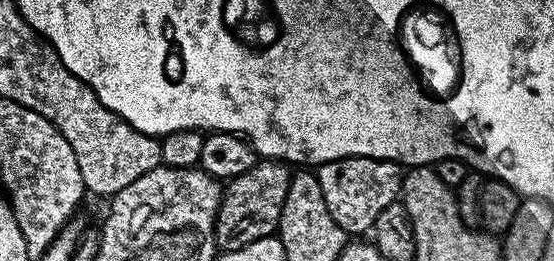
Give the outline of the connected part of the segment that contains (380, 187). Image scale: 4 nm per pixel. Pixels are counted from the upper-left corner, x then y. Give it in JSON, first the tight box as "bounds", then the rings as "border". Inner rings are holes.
{"bounds":[317,158,404,236],"border":[[[341,158],[323,162],[317,167],[320,192],[324,192],[324,204],[332,212],[332,220],[340,224],[347,236],[362,236],[373,231],[376,216],[388,208],[388,204],[399,201],[402,192],[404,170],[399,163],[383,158]]]}

